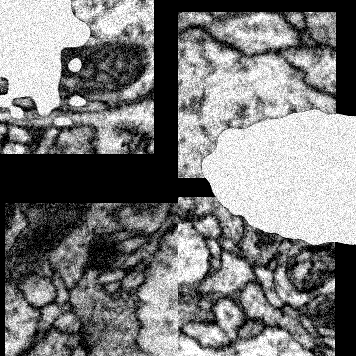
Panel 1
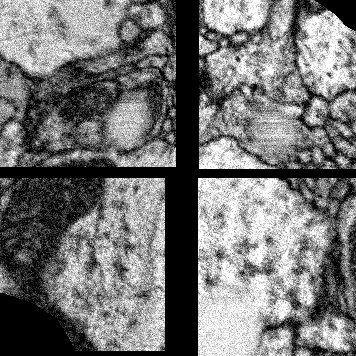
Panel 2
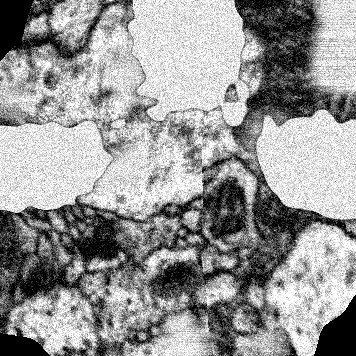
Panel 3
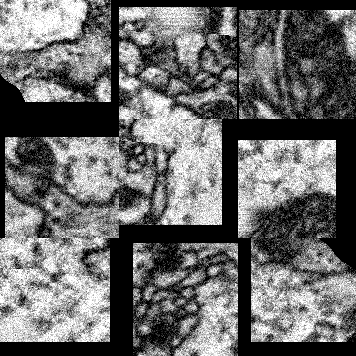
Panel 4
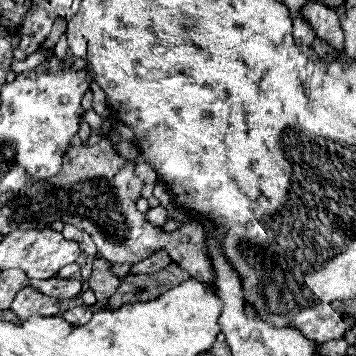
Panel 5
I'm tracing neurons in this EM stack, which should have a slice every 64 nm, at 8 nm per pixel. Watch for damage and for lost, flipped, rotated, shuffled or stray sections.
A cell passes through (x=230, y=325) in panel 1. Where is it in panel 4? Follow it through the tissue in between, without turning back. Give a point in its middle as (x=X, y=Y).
(x=156, y=77)

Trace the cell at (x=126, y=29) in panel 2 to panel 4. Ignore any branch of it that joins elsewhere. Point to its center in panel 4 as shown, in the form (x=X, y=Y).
(x=176, y=87)

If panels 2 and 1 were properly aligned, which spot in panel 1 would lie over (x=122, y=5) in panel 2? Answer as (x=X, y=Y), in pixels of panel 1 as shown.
(x=238, y=342)

